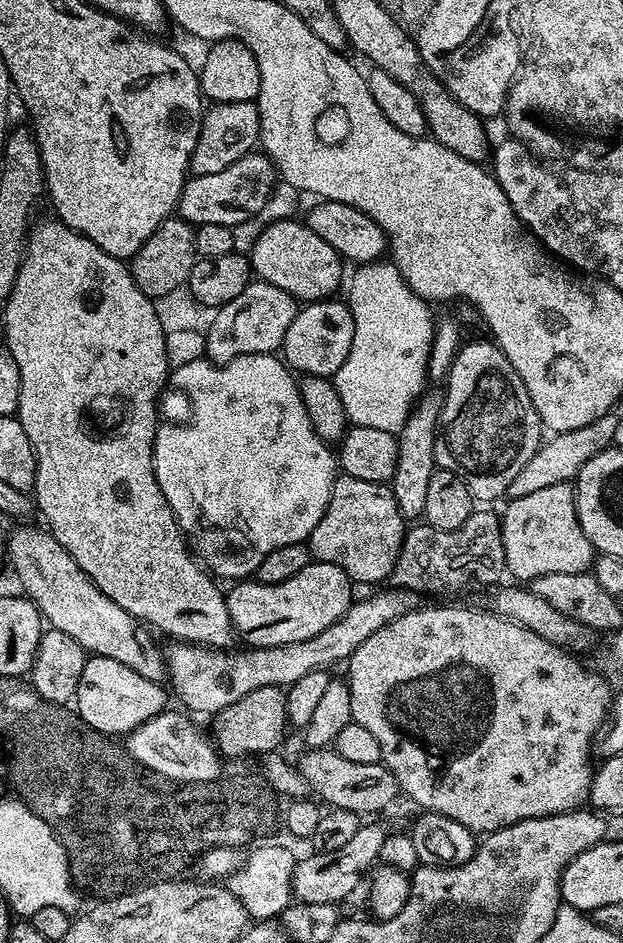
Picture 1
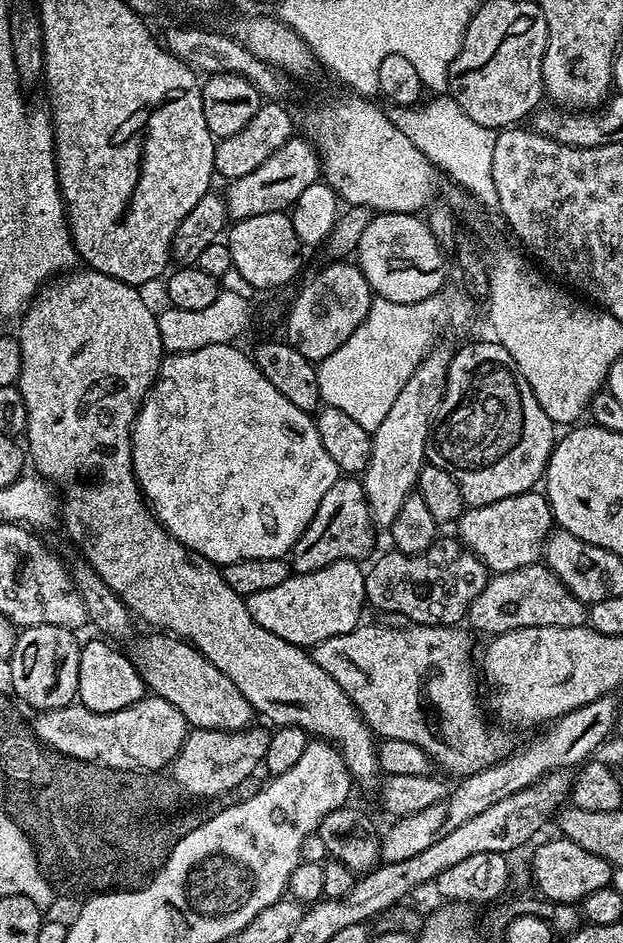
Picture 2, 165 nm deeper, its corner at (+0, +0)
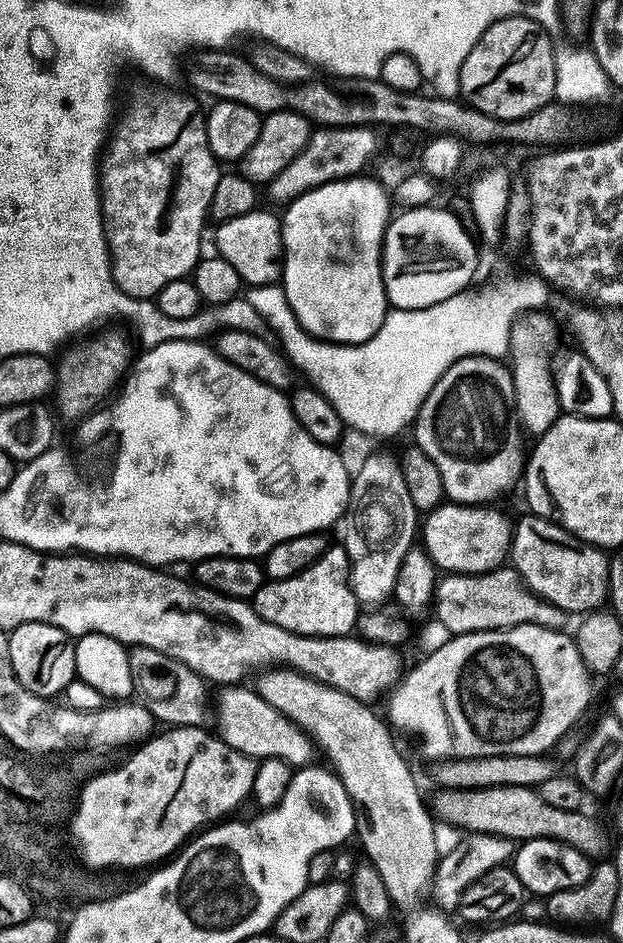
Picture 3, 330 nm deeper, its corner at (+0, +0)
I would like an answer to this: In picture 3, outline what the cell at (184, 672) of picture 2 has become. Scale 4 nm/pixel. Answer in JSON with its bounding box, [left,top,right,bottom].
[220,686,314,766]

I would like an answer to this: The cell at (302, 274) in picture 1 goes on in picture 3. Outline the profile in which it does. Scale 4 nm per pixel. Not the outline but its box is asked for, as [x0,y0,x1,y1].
[215,210,284,285]

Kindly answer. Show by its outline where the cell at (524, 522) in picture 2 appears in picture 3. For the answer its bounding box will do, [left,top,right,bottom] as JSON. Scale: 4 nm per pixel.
[422,502,513,576]

